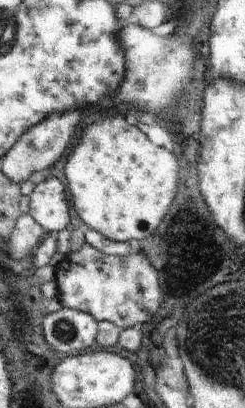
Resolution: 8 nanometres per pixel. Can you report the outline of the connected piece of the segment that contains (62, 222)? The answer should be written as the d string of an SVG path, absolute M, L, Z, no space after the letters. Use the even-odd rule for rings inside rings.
M52 176L39 183L31 195L28 215L31 215L51 235L66 229L71 221L65 187Z

